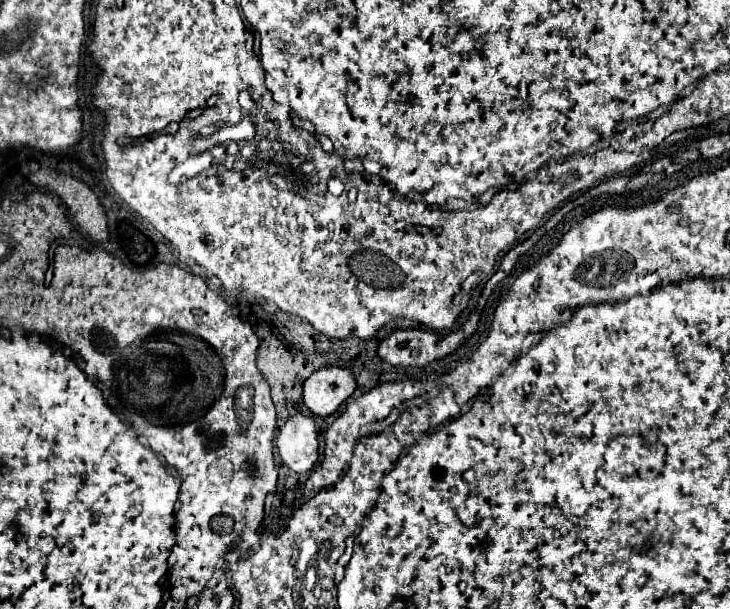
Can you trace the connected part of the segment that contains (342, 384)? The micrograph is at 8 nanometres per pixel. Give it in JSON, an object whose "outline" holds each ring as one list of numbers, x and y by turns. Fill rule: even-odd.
{"outline":[[346,368,316,370,304,382,304,404,316,416,334,414,340,404,356,390,354,374]]}

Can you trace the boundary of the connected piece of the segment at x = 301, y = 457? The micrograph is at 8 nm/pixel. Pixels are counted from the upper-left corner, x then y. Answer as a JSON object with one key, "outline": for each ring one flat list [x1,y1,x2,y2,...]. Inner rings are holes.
{"outline":[[292,416,274,438,282,462,296,474,308,474,318,460,318,434,310,418]]}

